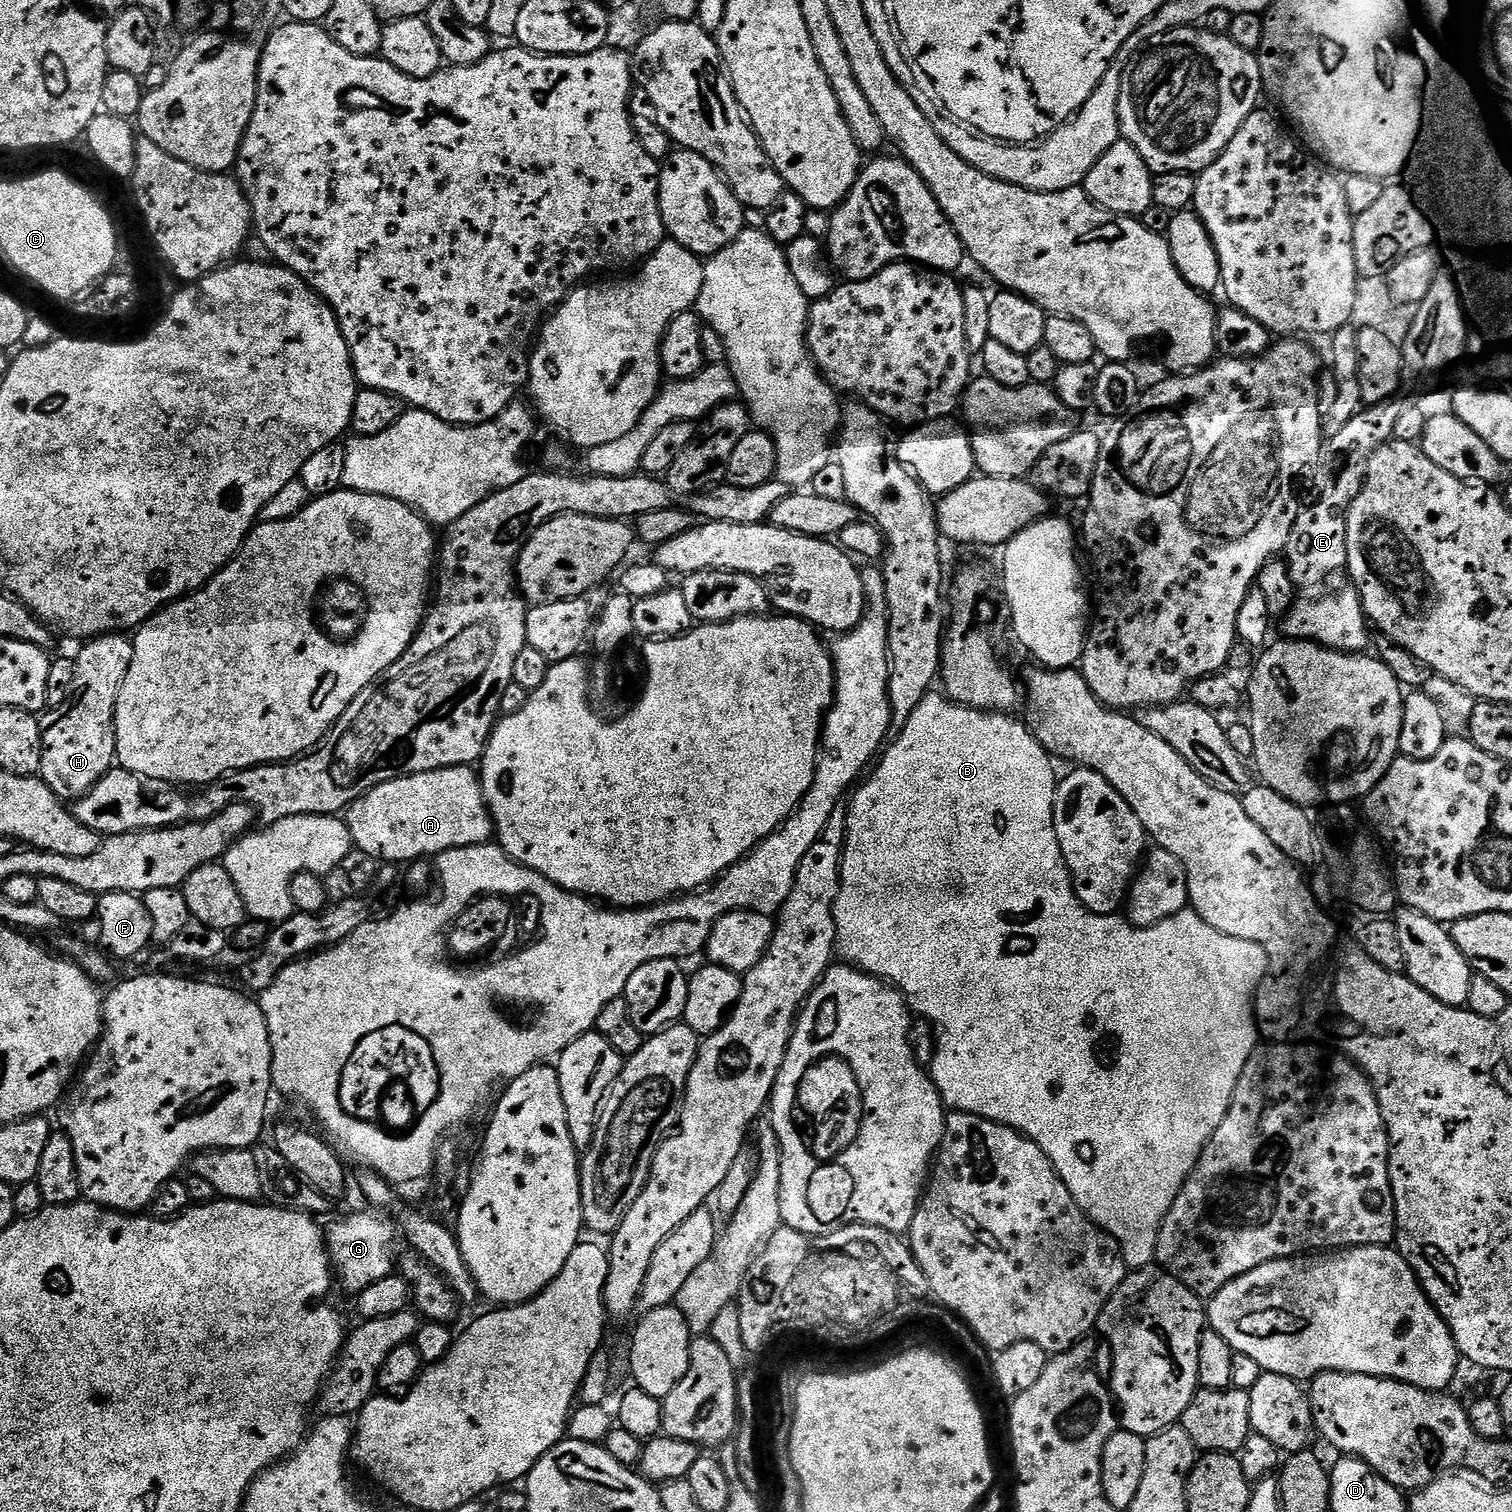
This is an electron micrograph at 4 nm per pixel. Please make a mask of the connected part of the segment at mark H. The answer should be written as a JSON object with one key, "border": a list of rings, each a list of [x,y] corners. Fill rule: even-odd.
{"border":[[[124,634],[97,636],[81,648],[84,649],[74,656],[74,686],[70,686],[66,702],[62,702],[62,706],[57,708],[48,708],[39,717],[44,749],[38,775],[61,802],[75,802],[85,796],[117,763],[114,710],[120,684],[126,678],[126,670],[130,670],[132,661],[132,640]]]}

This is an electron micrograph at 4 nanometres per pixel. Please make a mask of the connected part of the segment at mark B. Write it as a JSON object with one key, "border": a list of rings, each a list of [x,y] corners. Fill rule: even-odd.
{"border":[[[929,694],[922,698],[922,702],[916,707],[914,714],[910,714],[904,729],[895,733],[894,739],[883,749],[878,763],[871,769],[871,772],[873,771],[872,777],[870,777],[870,772],[867,779],[851,793],[851,796],[853,795],[852,801],[850,801],[850,796],[846,804],[848,817],[846,818],[844,857],[840,863],[840,889],[838,890],[838,898],[832,907],[834,922],[836,923],[838,956],[843,963],[859,968],[861,972],[867,972],[870,976],[877,976],[880,980],[887,982],[893,988],[902,992],[904,1001],[908,1004],[909,1009],[919,1019],[927,1020],[932,1025],[934,1029],[934,1051],[930,1065],[930,1075],[933,1084],[936,1085],[936,1089],[940,1092],[940,1099],[944,1101],[945,1109],[974,1114],[995,1124],[1004,1124],[1007,1128],[1013,1128],[1015,1132],[1021,1132],[1026,1139],[1032,1140],[1037,1144],[1042,1150],[1042,1154],[1046,1154],[1046,1158],[1050,1158],[1054,1170],[1070,1190],[1074,1202],[1078,1202],[1078,1206],[1091,1218],[1097,1228],[1107,1232],[1119,1244],[1120,1250],[1124,1254],[1124,1262],[1129,1269],[1139,1270],[1149,1267],[1156,1260],[1156,1239],[1160,1233],[1162,1222],[1166,1218],[1166,1214],[1171,1210],[1172,1203],[1178,1198],[1178,1194],[1188,1180],[1188,1176],[1194,1170],[1202,1150],[1208,1145],[1208,1139],[1212,1137],[1214,1130],[1218,1130],[1222,1118],[1226,1118],[1232,1095],[1238,1086],[1238,1078],[1242,1078],[1242,1070],[1246,1066],[1246,1062],[1257,1051],[1258,1029],[1256,1027],[1254,1001],[1256,999],[1256,989],[1259,988],[1265,974],[1268,972],[1268,955],[1266,950],[1262,950],[1262,946],[1258,946],[1258,942],[1246,942],[1242,938],[1230,938],[1226,934],[1206,926],[1206,922],[1202,922],[1200,915],[1191,910],[1174,914],[1170,918],[1158,922],[1153,928],[1136,928],[1134,925],[1129,924],[1127,919],[1120,914],[1099,916],[1091,912],[1076,897],[1076,891],[1072,888],[1072,876],[1068,872],[1068,867],[1062,854],[1062,846],[1058,846],[1058,834],[1054,830],[1054,798],[1056,797],[1058,775],[1056,776],[1055,770],[1052,769],[1052,764],[1054,764],[1053,757],[1049,756],[1044,747],[1037,742],[1027,723],[1021,722],[1019,724],[1018,721],[1011,720],[1012,718],[1008,714],[985,712],[979,708],[965,708],[964,705],[956,704],[943,694],[937,694],[937,696]]]}

